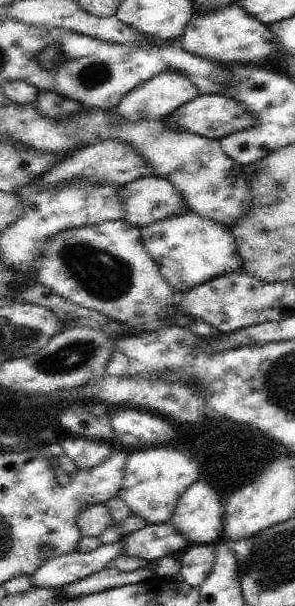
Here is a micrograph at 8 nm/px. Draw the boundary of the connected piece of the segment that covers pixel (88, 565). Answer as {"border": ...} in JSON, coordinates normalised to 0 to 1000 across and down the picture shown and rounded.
{"border":[[[424,886],[393,896],[349,899],[322,911],[288,913],[264,906],[241,914],[180,921],[112,949],[108,970],[207,970],[268,957],[295,957],[302,950],[380,932],[410,914],[424,916],[424,894],[414,893]]]}

